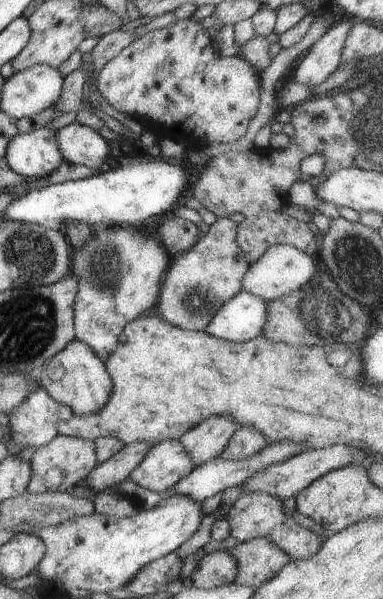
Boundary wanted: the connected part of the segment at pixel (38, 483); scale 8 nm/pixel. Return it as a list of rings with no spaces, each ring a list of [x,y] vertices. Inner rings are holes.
[[[57,435],[51,442],[45,444],[45,446],[39,446],[39,448],[23,448],[18,454],[19,460],[25,460],[30,464],[31,478],[27,491],[29,493],[47,493],[51,491],[67,492],[71,491],[76,485],[79,485],[87,479],[89,472],[98,466],[95,452],[95,444],[93,441],[82,440],[77,437],[69,437],[64,435]],[[51,470],[59,470],[59,474],[63,476],[61,478],[61,484],[57,488],[47,488],[45,484],[45,478]]]

